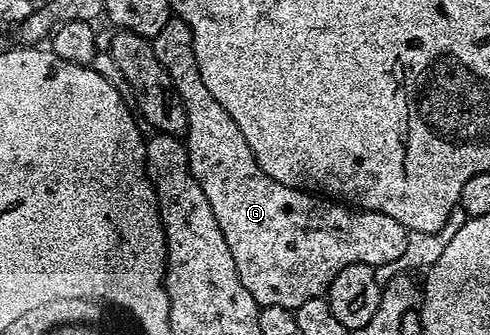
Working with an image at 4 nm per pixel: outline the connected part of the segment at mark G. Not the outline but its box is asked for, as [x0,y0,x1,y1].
[150,16,408,312]

